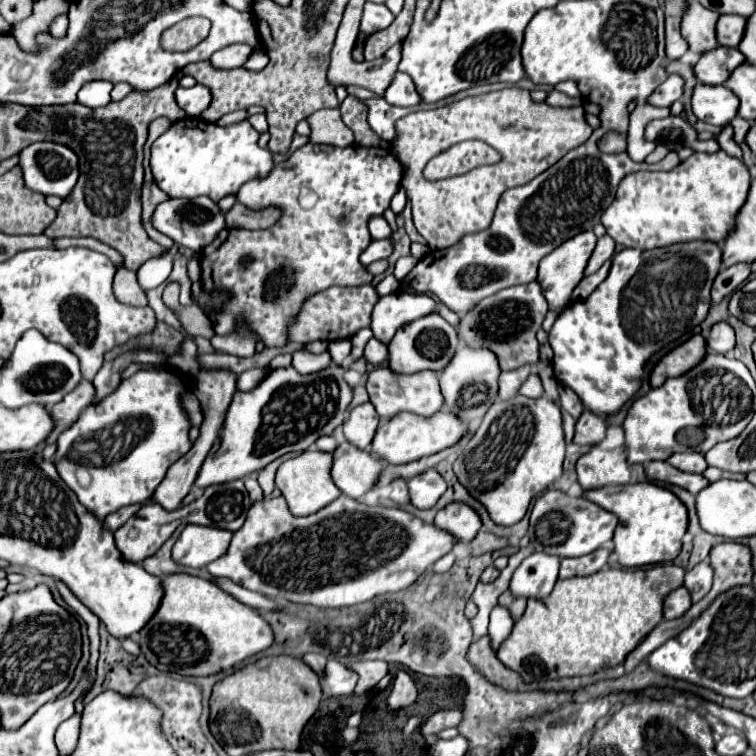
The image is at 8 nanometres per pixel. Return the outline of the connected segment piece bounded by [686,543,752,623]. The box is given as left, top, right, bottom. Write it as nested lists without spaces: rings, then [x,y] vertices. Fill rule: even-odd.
[[[718,543],[710,549],[710,565],[714,569],[714,585],[702,601],[694,603],[688,611],[688,621],[692,623],[698,619],[712,601],[722,595],[724,591],[740,585],[750,585],[752,581],[752,567],[750,567],[750,549],[740,543]]]

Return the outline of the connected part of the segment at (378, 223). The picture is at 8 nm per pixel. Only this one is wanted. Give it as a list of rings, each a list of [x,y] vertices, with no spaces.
[[[382,215],[370,217],[368,225],[370,225],[370,235],[372,235],[374,239],[386,239],[386,237],[392,235],[392,227],[388,225],[388,221],[386,221]]]

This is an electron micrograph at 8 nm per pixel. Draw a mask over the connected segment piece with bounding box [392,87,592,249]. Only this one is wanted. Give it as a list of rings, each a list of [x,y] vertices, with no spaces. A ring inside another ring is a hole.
[[[518,87],[502,89],[478,97],[466,97],[452,105],[416,111],[396,123],[396,143],[392,145],[396,159],[404,167],[404,189],[412,201],[412,217],[418,233],[426,239],[430,249],[446,249],[460,241],[464,233],[478,233],[488,229],[500,195],[510,189],[532,181],[546,171],[570,149],[582,145],[592,127],[584,121],[584,109],[550,107],[532,101],[530,93]],[[466,139],[482,139],[500,151],[502,161],[496,165],[476,167],[464,175],[426,181],[423,171],[426,163]]]

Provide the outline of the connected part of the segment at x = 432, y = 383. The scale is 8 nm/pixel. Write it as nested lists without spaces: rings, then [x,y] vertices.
[[[376,367],[370,375],[368,375],[368,395],[370,395],[370,403],[376,407],[378,415],[382,419],[392,419],[394,415],[402,413],[402,411],[410,411],[416,415],[424,415],[430,417],[434,415],[444,399],[438,387],[438,375],[432,371],[420,371],[420,373],[412,373],[412,375],[398,375],[392,373],[388,367]]]

